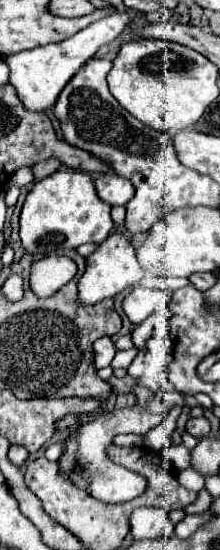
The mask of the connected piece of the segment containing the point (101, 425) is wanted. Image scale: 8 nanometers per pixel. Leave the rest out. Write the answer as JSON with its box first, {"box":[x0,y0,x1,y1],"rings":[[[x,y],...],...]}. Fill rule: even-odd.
{"box":[58,392,170,504],"rings":[[[158,392],[144,408],[142,406],[124,406],[124,408],[114,408],[110,412],[98,414],[92,422],[86,422],[78,426],[76,430],[70,432],[70,436],[64,440],[64,450],[58,458],[60,472],[72,480],[78,488],[84,488],[92,498],[108,502],[108,504],[118,504],[118,502],[128,502],[136,496],[140,496],[146,490],[146,478],[140,474],[134,474],[132,470],[114,464],[108,458],[108,448],[112,446],[114,436],[118,434],[146,434],[152,428],[156,428],[162,418],[170,412],[170,406],[164,402],[164,394]]]}

